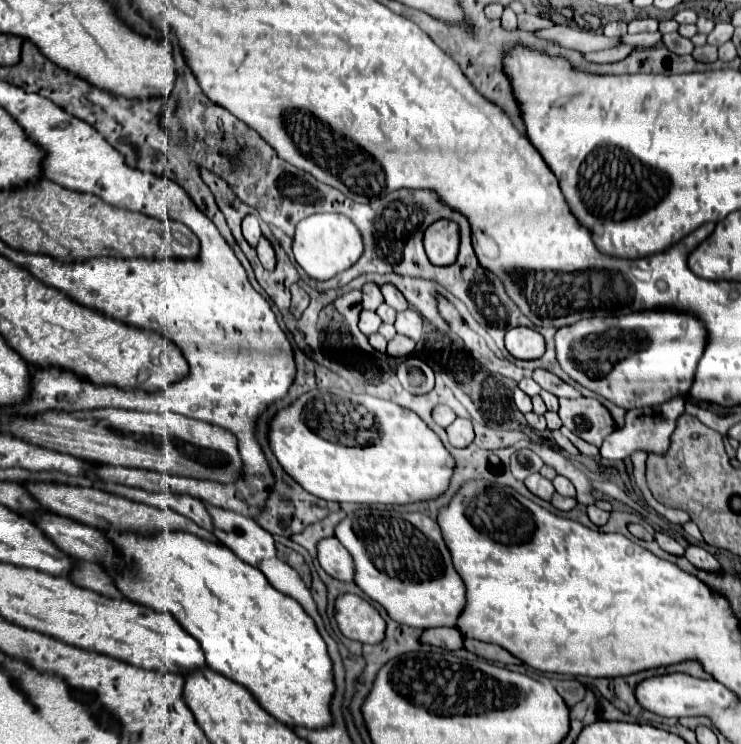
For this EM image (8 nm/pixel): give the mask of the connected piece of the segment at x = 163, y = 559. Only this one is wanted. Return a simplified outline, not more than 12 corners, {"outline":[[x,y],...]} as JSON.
{"outline":[[110,532],[112,572],[292,728],[330,726],[314,620],[230,548]]}

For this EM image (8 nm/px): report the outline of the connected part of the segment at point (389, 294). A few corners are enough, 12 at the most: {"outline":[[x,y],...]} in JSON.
{"outline":[[384,284],[380,290],[386,304],[402,312],[406,298],[396,286]]}

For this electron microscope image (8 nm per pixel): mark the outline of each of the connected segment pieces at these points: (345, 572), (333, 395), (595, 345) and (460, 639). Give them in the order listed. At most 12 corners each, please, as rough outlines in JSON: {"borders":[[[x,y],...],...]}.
{"borders":[[[338,538],[318,544],[320,566],[336,580],[354,582],[354,560]],[[310,390],[270,446],[310,494],[414,504],[454,458],[408,408]],[[688,314],[584,318],[562,370],[624,410],[686,394],[706,330]],[[458,628],[424,630],[422,640],[448,650],[464,648]]]}

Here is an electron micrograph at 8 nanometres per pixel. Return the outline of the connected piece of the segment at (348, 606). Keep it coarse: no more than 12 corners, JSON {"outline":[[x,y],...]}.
{"outline":[[356,594],[336,600],[346,638],[378,644],[386,632],[380,612]]}

